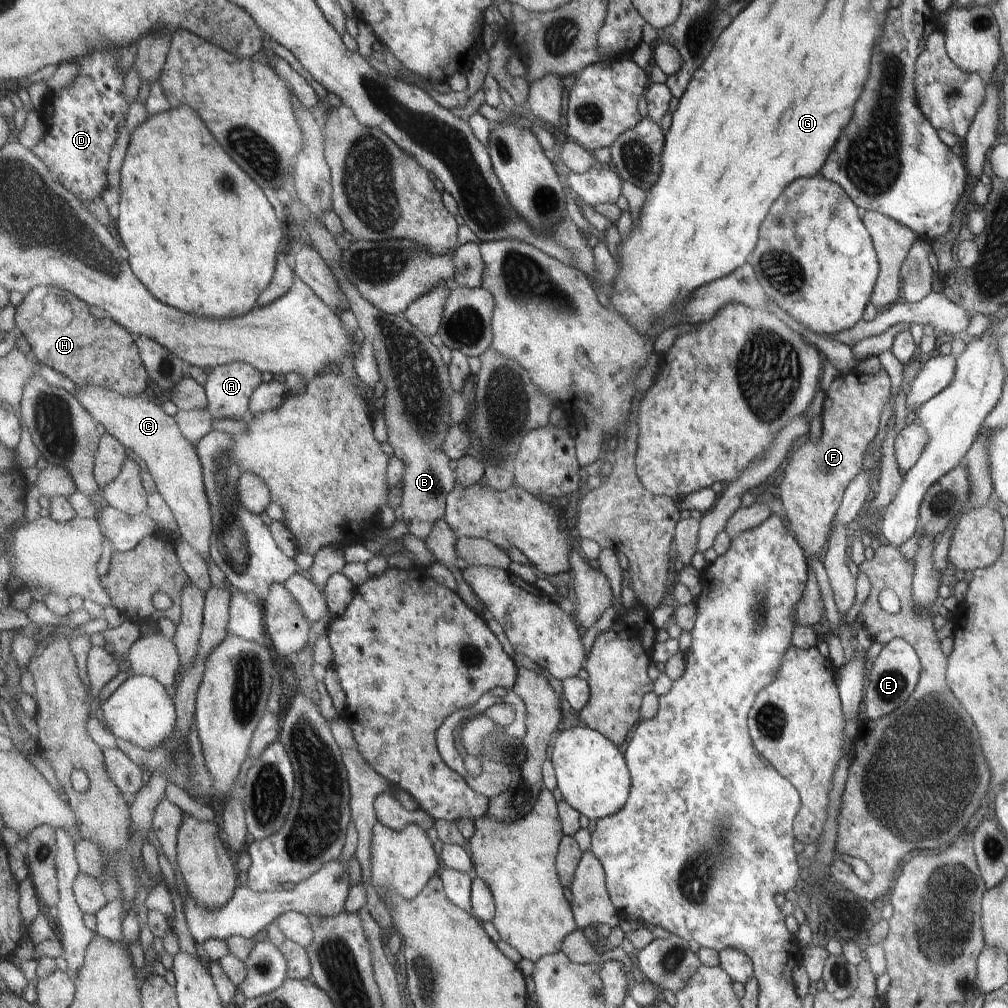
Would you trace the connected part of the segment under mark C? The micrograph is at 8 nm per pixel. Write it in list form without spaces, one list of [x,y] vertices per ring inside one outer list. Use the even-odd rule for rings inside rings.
[[[93,385],[77,387],[77,393],[77,398],[97,422],[104,426],[105,432],[115,436],[124,447],[130,448],[144,460],[156,480],[159,492],[176,516],[180,536],[199,552],[207,565],[211,564],[214,524],[206,492],[204,468],[196,447],[184,435],[176,417],[172,417],[162,406],[151,402],[144,395],[128,397]]]

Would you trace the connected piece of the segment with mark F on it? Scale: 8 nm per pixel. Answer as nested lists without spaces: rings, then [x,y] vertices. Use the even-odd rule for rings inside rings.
[[[880,368],[877,377],[857,374],[855,371],[835,377],[824,392],[820,414],[822,427],[818,442],[811,443],[808,440],[796,451],[791,451],[787,465],[783,468],[779,500],[808,566],[806,583],[801,598],[795,605],[794,617],[798,625],[813,626],[823,614],[823,604],[811,570],[811,559],[819,558],[820,552],[826,546],[830,525],[840,507],[843,491],[847,483],[862,469],[865,448],[875,436],[879,416],[890,398],[889,394],[889,377],[883,368]]]

